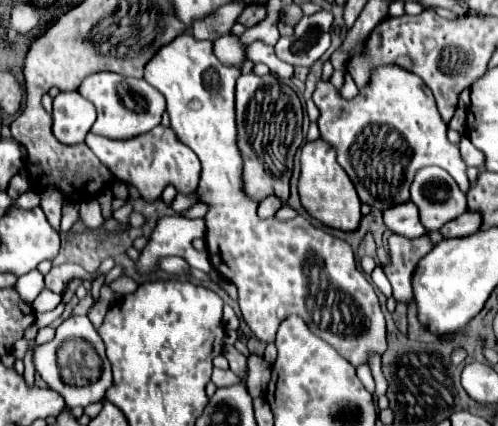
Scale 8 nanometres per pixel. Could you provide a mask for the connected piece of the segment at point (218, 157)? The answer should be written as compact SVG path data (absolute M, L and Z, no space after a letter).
M189 33L179 35L175 41L165 45L147 65L145 81L153 85L167 99L167 115L171 127L179 141L193 149L201 161L201 179L197 187L197 197L207 205L205 213L205 241L211 267L217 275L237 287L239 309L253 331L253 335L263 343L273 343L277 327L289 315L299 315L307 327L321 337L325 343L333 345L341 357L351 365L367 365L369 353L383 355L387 349L385 337L385 317L379 307L379 299L373 285L355 267L355 257L351 247L313 227L305 217L297 215L293 219L259 219L257 201L247 197L243 191L243 157L237 147L237 123L235 123L235 81L241 75L241 65L225 65L213 53L213 41L195 41Z

